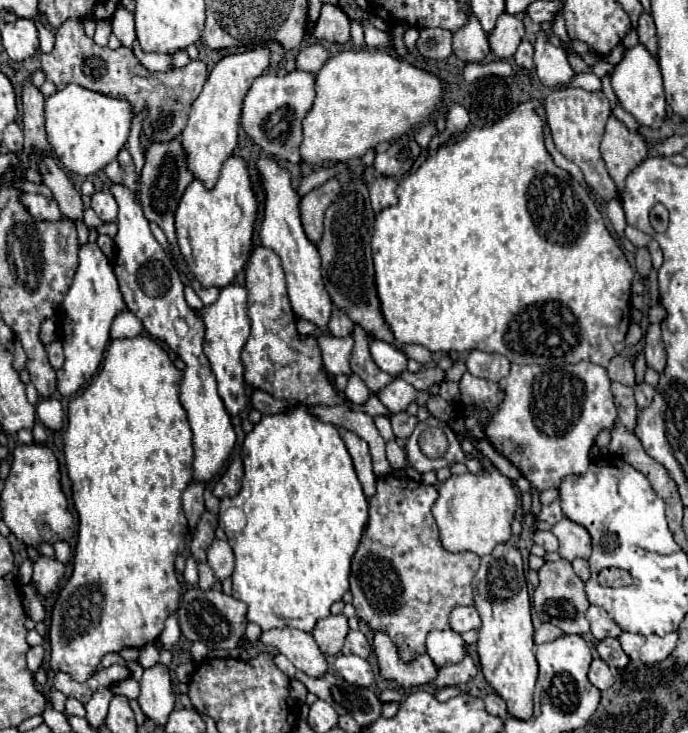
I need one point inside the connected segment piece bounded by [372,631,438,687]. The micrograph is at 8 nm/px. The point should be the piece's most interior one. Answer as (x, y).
(419, 671)

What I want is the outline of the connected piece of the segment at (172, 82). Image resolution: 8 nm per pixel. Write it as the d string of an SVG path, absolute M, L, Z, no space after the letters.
M66 21L66 25L60 25L56 29L54 49L50 53L42 53L40 59L46 79L52 81L58 89L76 83L82 85L84 89L108 97L128 99L134 117L146 111L148 115L142 121L142 135L152 143L168 143L182 133L188 121L190 107L208 79L206 65L200 59L188 63L182 69L170 69L164 73L148 71L132 53L132 49L120 47L112 51L108 47L98 47L90 37L86 37L80 21Z

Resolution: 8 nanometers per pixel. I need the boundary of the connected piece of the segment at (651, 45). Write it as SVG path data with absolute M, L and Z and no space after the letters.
M642 13L638 19L638 35L640 35L640 43L646 45L646 49L656 55L656 25L650 13Z

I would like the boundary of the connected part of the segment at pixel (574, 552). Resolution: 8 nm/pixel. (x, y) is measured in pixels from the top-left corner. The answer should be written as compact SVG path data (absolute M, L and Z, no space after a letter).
M562 519L552 527L552 533L558 537L560 541L560 557L566 561L574 561L578 557L588 559L592 553L592 545L590 545L590 535L586 533L586 529L570 519Z

